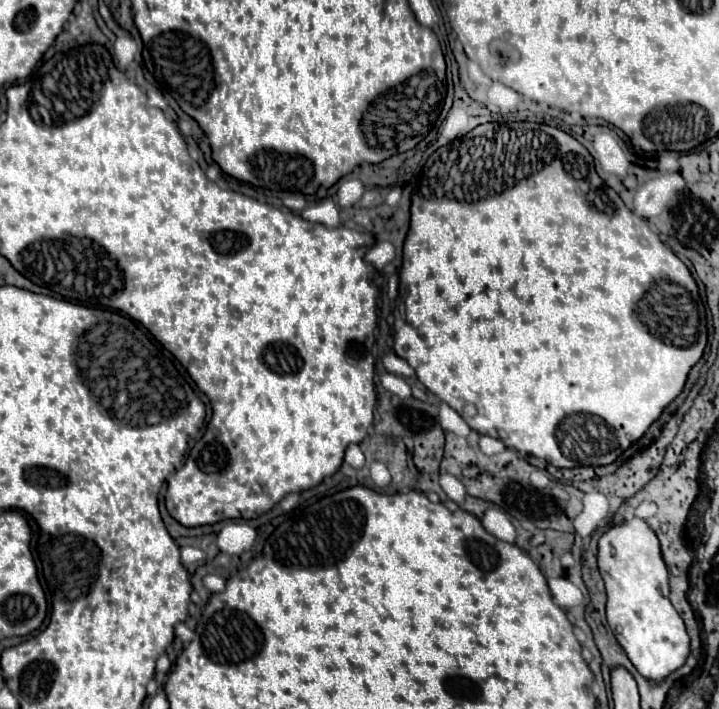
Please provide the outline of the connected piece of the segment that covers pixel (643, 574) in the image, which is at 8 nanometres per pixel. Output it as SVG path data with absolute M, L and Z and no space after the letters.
M641 517L625 519L623 523L611 527L599 539L599 571L607 589L607 621L613 629L619 645L625 649L627 657L633 661L643 677L661 681L667 673L673 673L683 665L689 655L689 635L685 631L683 619L669 601L669 573L661 555L661 543L655 531Z

